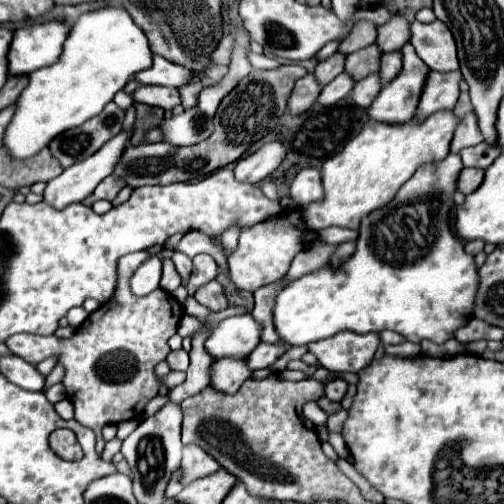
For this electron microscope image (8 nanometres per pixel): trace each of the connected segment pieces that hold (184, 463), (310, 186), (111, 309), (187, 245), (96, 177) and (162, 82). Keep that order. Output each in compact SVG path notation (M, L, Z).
M187 444L183 448L183 460L181 460L181 468L173 472L173 478L169 480L169 486L165 490L167 498L177 496L187 484L191 484L193 480L205 478L209 474L215 474L217 470L221 470L221 464L209 456L205 450L201 450L195 444Z
M305 168L301 170L293 184L291 184L291 198L299 206L309 206L311 202L319 202L325 196L323 186L321 186L321 174L317 168Z
M137 252L119 260L119 282L113 298L89 314L85 326L77 328L71 338L59 340L57 336L15 334L5 342L15 356L29 364L39 364L49 356L59 358L59 364L65 366L63 384L67 398L75 406L75 420L97 434L97 454L103 452L106 443L101 438L105 424L141 418L145 404L159 394L161 380L155 376L153 368L171 352L167 340L177 332L177 324L183 316L181 304L165 290L153 290L147 296L135 296L129 290L133 270L149 256L147 252Z
M199 230L187 232L187 234L181 238L181 242L175 246L175 250L181 250L181 252L187 254L189 258L193 258L193 256L199 254L199 252L207 252L207 254L211 254L211 256L215 258L215 262L219 264L221 270L227 270L227 262L225 262L225 258L221 256L219 248L213 246L213 240L211 240L207 234L199 232Z
M133 128L127 130L127 132L119 132L109 142L105 142L93 156L89 156L89 158L85 158L85 160L69 166L69 168L65 168L63 174L59 174L57 178L49 180L47 188L45 188L45 194L43 194L45 202L51 204L53 208L65 208L65 206L69 206L73 202L81 202L83 198L87 198L103 178L107 178L107 176L113 174L117 162L121 160L121 154L123 154L125 146L129 146L131 136L133 136Z
M161 56L153 58L153 68L139 72L135 76L135 80L143 84L159 84L159 86L173 86L173 88L185 86L189 78L193 78L193 74L189 74L189 68L177 66L175 62L169 62L167 58Z

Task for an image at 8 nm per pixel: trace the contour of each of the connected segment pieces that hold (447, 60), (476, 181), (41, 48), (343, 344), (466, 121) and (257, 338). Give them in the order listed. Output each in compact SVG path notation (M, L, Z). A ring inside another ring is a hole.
M435 20L431 24L413 22L411 24L411 44L417 56L435 72L453 72L459 70L457 46L453 40L451 30L441 22Z
M463 168L461 174L459 174L459 182L457 182L459 192L463 192L463 194L475 192L481 186L483 178L485 178L485 170L481 170L481 168Z
M49 20L15 30L9 50L9 70L13 76L31 74L43 66L57 62L69 26L63 20Z
M339 332L327 340L311 342L307 348L327 370L357 374L359 370L369 366L379 344L381 340L375 332L369 332L365 336L349 332L349 338L345 338L345 332Z
M473 112L465 114L461 118L461 124L457 126L455 130L455 138L451 142L451 152L459 152L467 146L475 146L475 144L481 144L483 142L483 134L479 130L479 124L477 124L477 118Z
M249 314L231 316L221 320L213 328L209 340L205 342L205 348L215 358L225 356L245 358L261 342L261 330L263 326Z

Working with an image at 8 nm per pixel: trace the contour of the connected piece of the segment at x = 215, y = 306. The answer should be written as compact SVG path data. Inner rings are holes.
M217 280L207 282L205 286L201 286L201 290L197 290L193 296L199 304L209 308L211 312L219 312L219 310L225 310L229 306L227 298L225 298L225 292L223 292L223 288Z

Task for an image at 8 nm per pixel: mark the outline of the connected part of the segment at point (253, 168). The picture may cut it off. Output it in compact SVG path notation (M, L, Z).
M267 142L257 152L237 160L235 178L239 182L257 184L279 168L279 164L285 160L285 154L287 154L287 148L281 142Z

